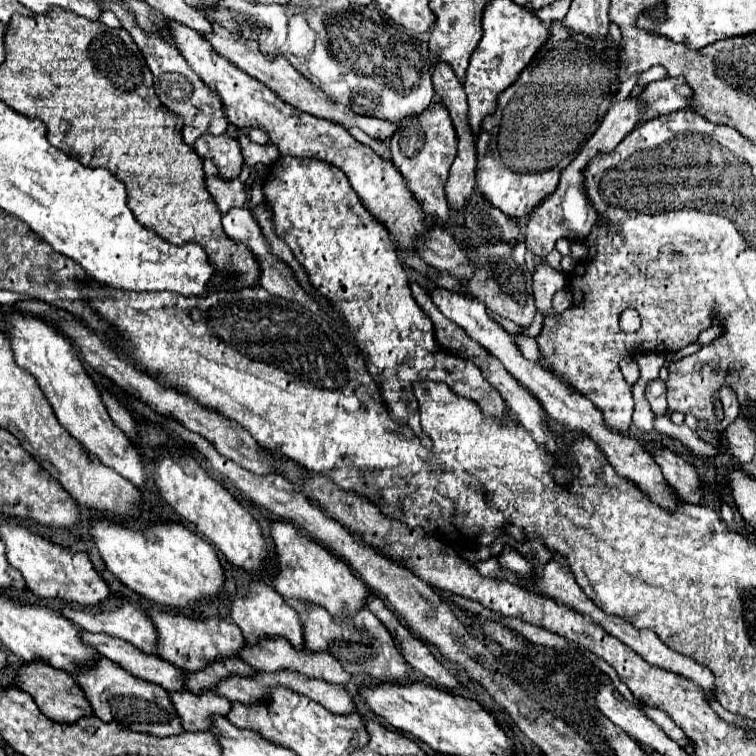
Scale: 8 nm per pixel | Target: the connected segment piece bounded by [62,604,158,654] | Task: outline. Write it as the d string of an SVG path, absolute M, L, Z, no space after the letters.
M124 604L112 612L62 610L76 626L88 632L104 632L130 642L146 654L158 654L158 632L150 616L138 604Z

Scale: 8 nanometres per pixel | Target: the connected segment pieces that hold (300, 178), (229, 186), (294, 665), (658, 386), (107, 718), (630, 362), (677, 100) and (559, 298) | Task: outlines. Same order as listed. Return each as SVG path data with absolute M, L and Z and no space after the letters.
M280 156L270 168L268 176L264 180L264 198L266 206L272 212L272 222L276 228L276 234L282 236L282 240L292 248L298 262L308 272L308 278L312 286L334 302L334 306L344 316L348 330L356 336L356 342L360 350L366 354L368 364L372 364L378 370L380 380L380 392L388 406L388 412L394 422L408 424L416 436L422 440L424 446L430 446L430 438L426 438L420 430L420 418L418 418L418 402L412 392L412 384L420 380L442 380L454 390L458 396L472 398L480 404L484 414L492 416L506 416L510 414L506 410L506 404L496 388L492 388L480 374L480 370L474 366L474 362L446 354L434 340L434 326L430 318L420 310L420 306L414 302L410 294L410 282L406 278L406 272L398 260L396 246L390 240L388 230L362 206L360 198L352 190L346 174L338 170L336 166L330 166L322 160L312 158L296 158L296 156Z
M244 164L240 178L236 180L222 180L220 176L206 176L206 190L212 194L218 210L226 214L234 206L244 206L246 204L246 188L244 182L247 181L250 170Z
M264 638L264 642L260 642L258 646L248 644L240 654L242 654L242 660L250 662L250 666L254 666L258 672L290 670L290 672L304 674L306 678L318 678L318 680L324 680L324 682L330 682L336 686L346 686L350 680L350 674L340 666L340 662L334 656L294 650L286 638Z
M660 378L650 380L646 384L646 398L648 398L654 414L660 416L660 414L668 412L668 406L666 406L666 384Z
M104 656L98 658L96 668L92 668L86 674L74 676L74 680L80 684L88 702L94 706L94 714L104 722L118 722L134 732L154 734L158 738L178 736L184 732L178 712L174 710L174 704L170 702L170 694L162 686L132 676L130 672L106 660Z
M632 356L624 358L624 360L620 362L620 368L622 368L624 380L626 380L630 386L634 386L634 384L636 384L636 380L640 378L640 372L638 372L638 364L636 364L636 358L632 358Z
M664 78L660 82L650 82L640 94L640 100L648 104L642 120L650 120L674 110L690 108L690 86L686 86L682 78Z
M560 290L560 292L556 292L553 298L553 312L555 314L560 314L564 310L572 305L572 294L570 294L570 290Z

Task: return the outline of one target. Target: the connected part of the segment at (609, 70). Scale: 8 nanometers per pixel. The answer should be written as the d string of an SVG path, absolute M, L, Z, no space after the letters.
M566 38L566 40L560 40L560 42L548 40L548 42L536 52L536 56L532 58L532 62L520 72L518 80L516 80L512 86L508 86L508 88L498 96L496 112L490 114L490 116L486 116L484 122L482 122L482 130L480 130L478 140L476 140L476 156L478 156L476 188L482 192L482 196L486 196L486 200L488 200L490 204L494 204L494 206L500 208L502 212L506 212L510 218L524 218L524 216L528 216L530 210L534 210L534 208L544 200L544 196L548 196L550 192L556 190L560 172L574 160L574 154L578 154L578 146L582 148L584 140L590 138L590 134L598 128L598 124L600 124L602 118L606 116L610 104L614 102L614 96L616 96L618 86L620 86L620 82L618 82L618 72L620 72L620 62L624 60L624 48L622 48L622 46L616 46L612 38L604 38L604 40L600 40L600 42L592 42L592 40L588 40L588 42L594 44L594 46L586 46L586 44L582 44L582 40L576 42L576 40L572 40L572 38Z

